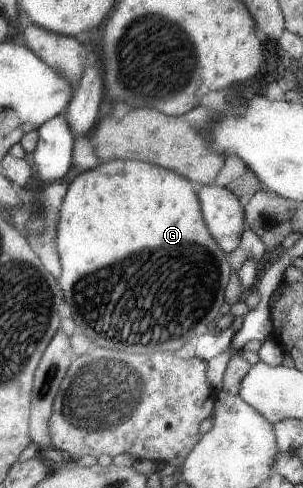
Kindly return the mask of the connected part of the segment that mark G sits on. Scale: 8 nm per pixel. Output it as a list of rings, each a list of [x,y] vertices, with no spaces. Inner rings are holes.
[[[121,159],[100,162],[92,169],[81,171],[72,181],[69,181],[59,207],[59,219],[55,227],[57,258],[60,262],[58,285],[64,293],[64,301],[68,303],[72,311],[76,329],[84,333],[88,339],[92,339],[96,347],[106,347],[106,349],[124,351],[124,353],[142,353],[142,355],[166,350],[174,352],[186,341],[194,340],[197,335],[211,332],[212,325],[220,320],[218,307],[224,302],[224,288],[228,283],[228,275],[230,275],[227,253],[239,246],[241,233],[245,229],[240,202],[226,186],[220,187],[214,183],[202,184],[198,193],[195,193],[190,180],[172,170],[140,160]]]

